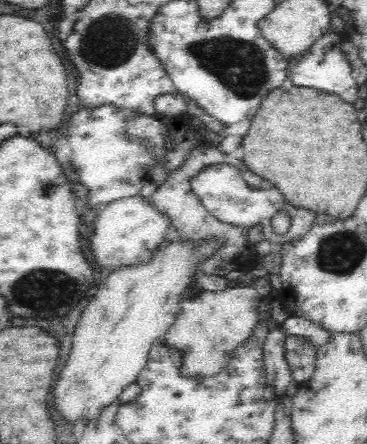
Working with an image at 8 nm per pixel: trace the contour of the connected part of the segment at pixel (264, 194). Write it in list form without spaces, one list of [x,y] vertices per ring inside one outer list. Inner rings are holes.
[[[226,164],[213,165],[196,174],[188,186],[201,199],[203,206],[209,215],[215,217],[224,225],[231,225],[248,231],[253,226],[261,226],[263,239],[268,241],[271,250],[277,252],[280,246],[285,243],[294,243],[302,239],[308,230],[311,230],[315,217],[318,215],[312,210],[297,208],[289,204],[283,195],[273,186],[266,184],[263,189],[255,190],[251,188],[241,176],[241,171]],[[279,210],[284,210],[291,217],[291,228],[285,236],[275,235],[271,227],[271,219]]]

